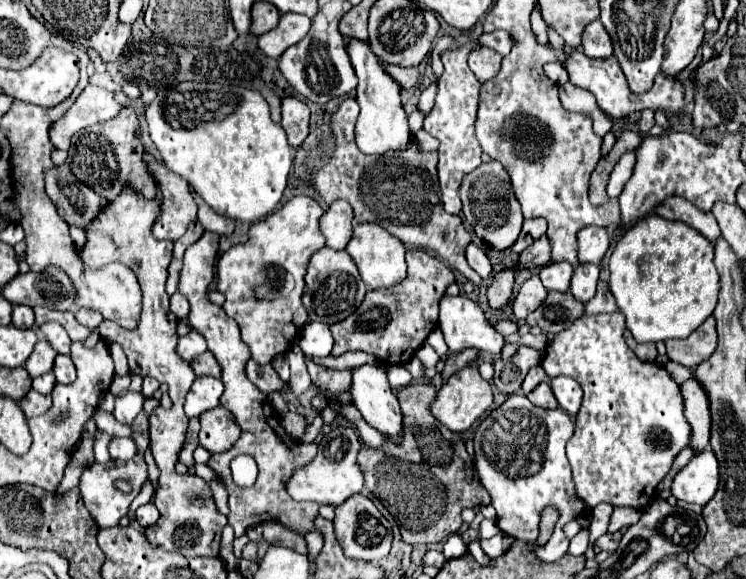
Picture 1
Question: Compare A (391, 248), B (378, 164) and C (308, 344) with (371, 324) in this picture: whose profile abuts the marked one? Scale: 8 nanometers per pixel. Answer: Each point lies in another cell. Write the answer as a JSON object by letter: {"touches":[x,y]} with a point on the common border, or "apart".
{"A":{"touches":[400,280]},"B":{"touches":[434,255]},"C":{"touches":[332,339]}}

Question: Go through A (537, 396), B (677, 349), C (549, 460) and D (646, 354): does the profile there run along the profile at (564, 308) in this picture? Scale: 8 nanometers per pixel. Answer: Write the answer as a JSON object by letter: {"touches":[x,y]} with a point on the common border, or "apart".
{"A":"apart","B":"apart","C":"apart","D":"apart"}

